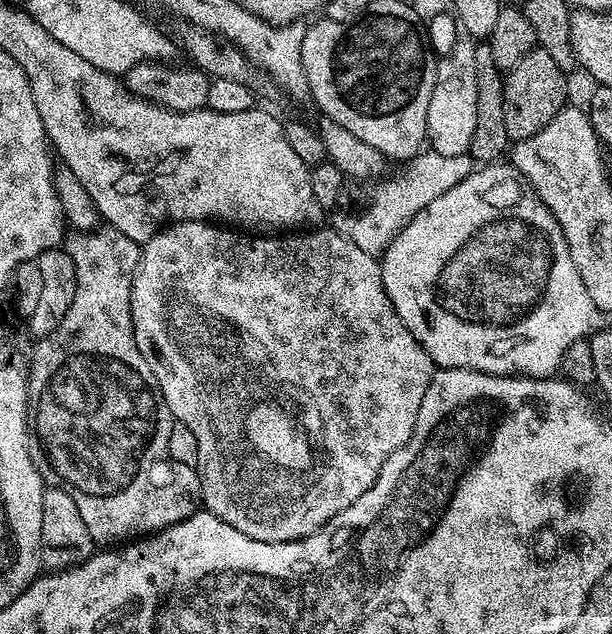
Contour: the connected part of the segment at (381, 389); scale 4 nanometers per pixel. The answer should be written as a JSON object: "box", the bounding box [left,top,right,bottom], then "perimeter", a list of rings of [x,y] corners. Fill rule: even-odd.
{"box":[131,221,437,542],"perimeter":[[[210,221],[167,224],[148,242],[142,243],[139,266],[135,269],[131,285],[135,343],[147,358],[172,419],[191,430],[195,437],[202,505],[216,514],[220,522],[237,528],[237,532],[253,540],[292,542],[320,530],[329,519],[337,516],[337,512],[349,508],[349,504],[353,504],[357,496],[365,493],[377,480],[379,469],[389,455],[397,452],[397,448],[413,436],[417,412],[421,408],[421,400],[425,400],[425,388],[429,388],[437,369],[413,332],[405,328],[401,316],[397,316],[385,292],[381,265],[376,255],[361,252],[361,248],[357,248],[357,244],[349,241],[338,229],[315,229],[319,228],[271,236],[275,238],[254,238],[251,235],[254,233],[224,228]]]}

